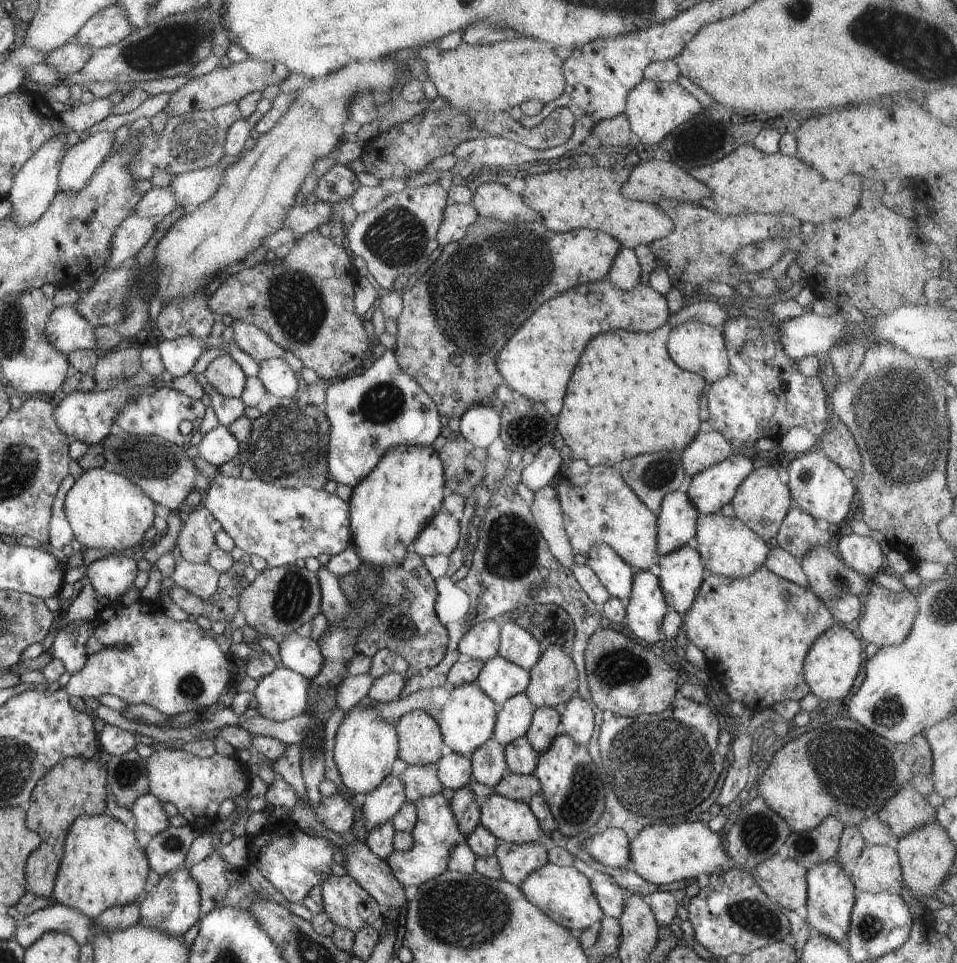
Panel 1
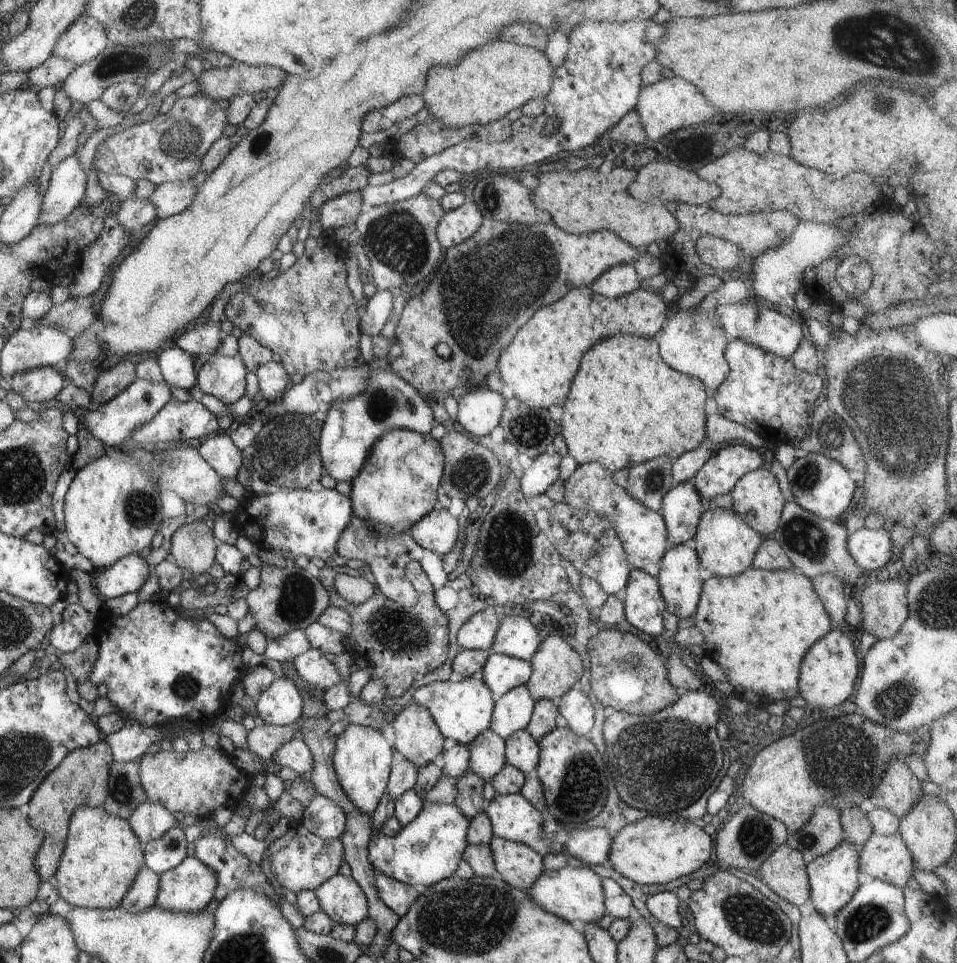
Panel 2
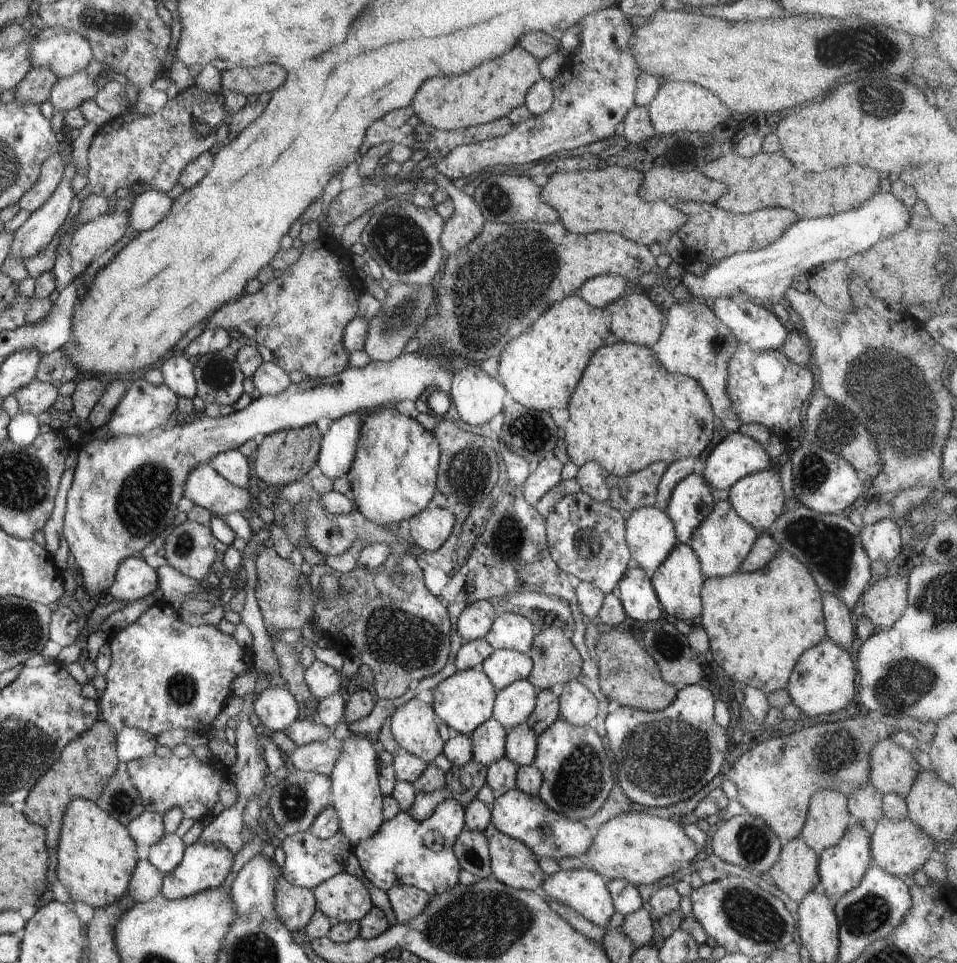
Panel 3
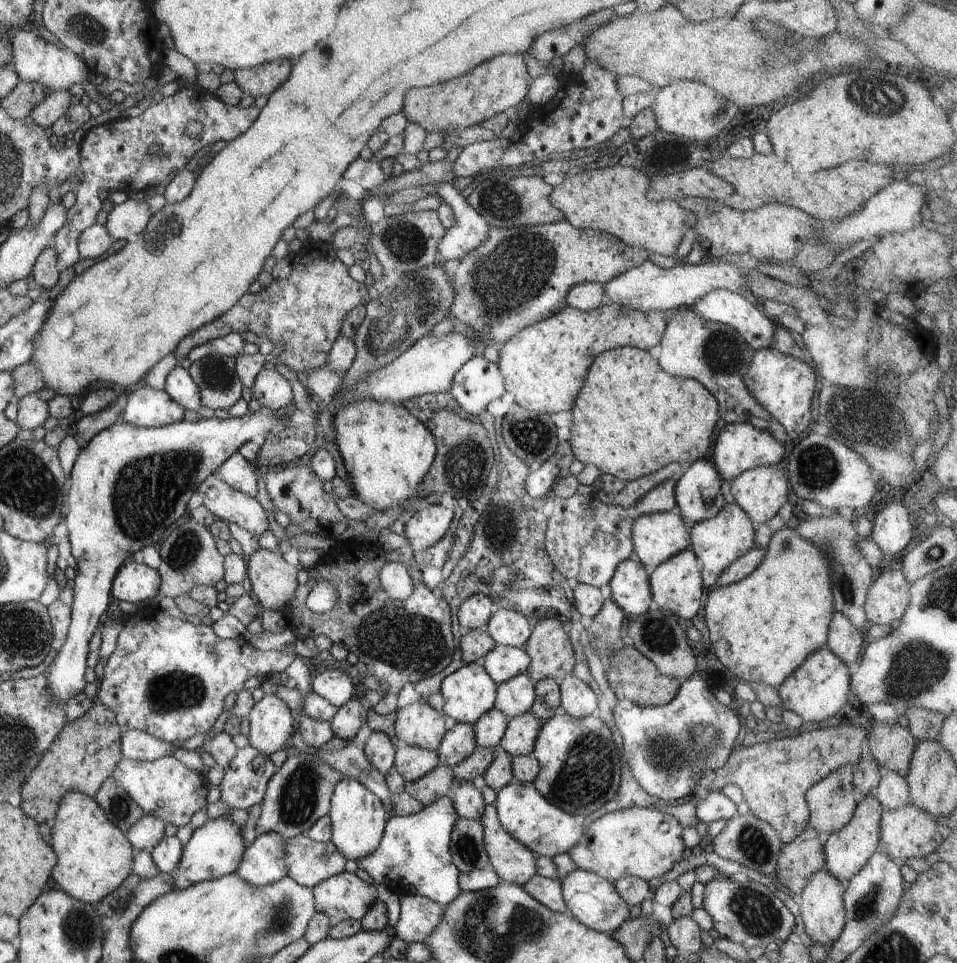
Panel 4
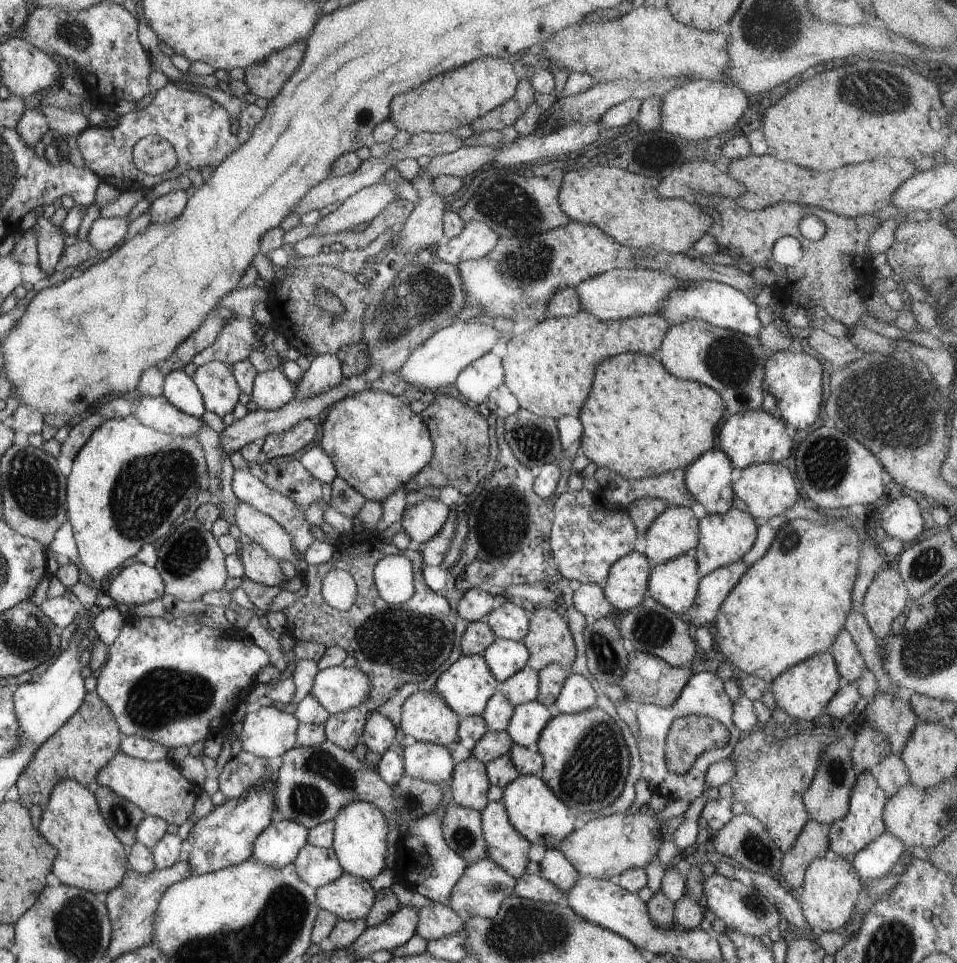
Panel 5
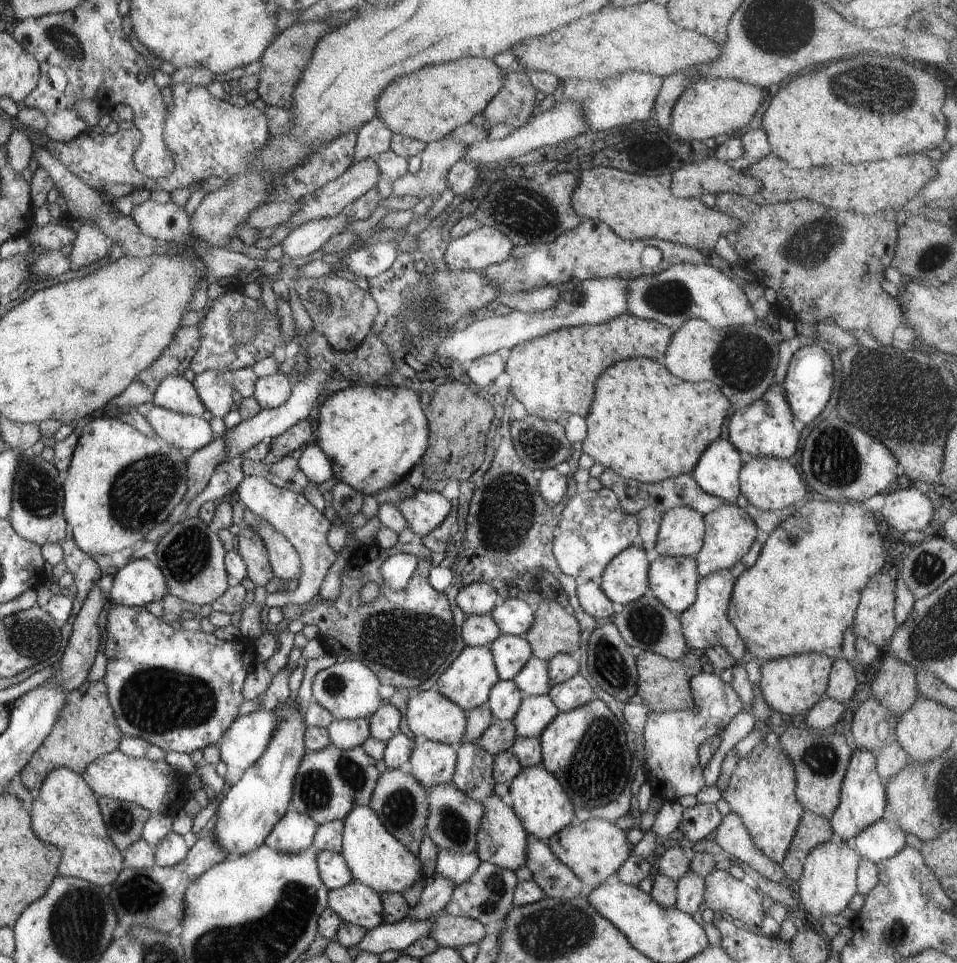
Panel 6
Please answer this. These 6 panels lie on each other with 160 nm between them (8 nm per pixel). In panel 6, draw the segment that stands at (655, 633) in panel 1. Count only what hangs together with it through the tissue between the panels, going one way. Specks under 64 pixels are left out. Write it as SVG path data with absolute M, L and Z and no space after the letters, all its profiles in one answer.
M630 545L606 565L601 574L600 586L617 607L644 596L649 588L648 569L651 558L643 548Z

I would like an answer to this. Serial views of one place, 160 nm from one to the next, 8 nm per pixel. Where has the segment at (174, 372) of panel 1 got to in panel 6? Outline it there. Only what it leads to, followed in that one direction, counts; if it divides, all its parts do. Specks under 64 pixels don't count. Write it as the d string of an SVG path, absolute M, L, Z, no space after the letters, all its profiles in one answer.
M167 376L155 390L151 404L195 417L206 410L194 385L183 376Z

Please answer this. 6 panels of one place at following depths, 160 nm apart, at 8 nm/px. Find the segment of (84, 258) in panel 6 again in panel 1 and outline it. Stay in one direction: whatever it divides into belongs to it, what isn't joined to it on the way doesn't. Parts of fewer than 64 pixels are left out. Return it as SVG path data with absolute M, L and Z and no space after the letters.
M214 165L173 177L168 188L175 197L177 206L191 210L214 196L222 184L225 170Z

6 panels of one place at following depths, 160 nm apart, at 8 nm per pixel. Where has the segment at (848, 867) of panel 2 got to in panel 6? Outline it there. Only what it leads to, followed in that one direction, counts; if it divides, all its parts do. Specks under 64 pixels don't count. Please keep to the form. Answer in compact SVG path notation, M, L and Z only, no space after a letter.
M856 747L853 750L840 791L840 804L829 820L834 834L845 841L852 841L870 824L882 819L886 806L885 782L878 774L877 760L871 750Z

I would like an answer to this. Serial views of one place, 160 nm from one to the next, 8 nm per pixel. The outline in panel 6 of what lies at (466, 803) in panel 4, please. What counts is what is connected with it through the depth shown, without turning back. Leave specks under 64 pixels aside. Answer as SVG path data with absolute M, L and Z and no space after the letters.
M474 741L461 743L456 747L457 763L452 784L473 798L484 800L493 793L493 754Z

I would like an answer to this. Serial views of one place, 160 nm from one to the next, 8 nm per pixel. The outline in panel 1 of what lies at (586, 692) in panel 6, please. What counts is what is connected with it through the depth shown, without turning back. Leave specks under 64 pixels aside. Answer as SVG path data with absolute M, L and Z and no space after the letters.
M572 697L560 718L566 734L586 746L594 732L594 712L590 704L582 697Z

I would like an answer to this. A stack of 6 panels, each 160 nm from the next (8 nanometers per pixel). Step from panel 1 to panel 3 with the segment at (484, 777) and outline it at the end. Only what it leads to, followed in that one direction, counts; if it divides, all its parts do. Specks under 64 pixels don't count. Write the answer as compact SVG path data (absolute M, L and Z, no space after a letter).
M493 716L469 734L474 760L488 766L505 755L507 731Z

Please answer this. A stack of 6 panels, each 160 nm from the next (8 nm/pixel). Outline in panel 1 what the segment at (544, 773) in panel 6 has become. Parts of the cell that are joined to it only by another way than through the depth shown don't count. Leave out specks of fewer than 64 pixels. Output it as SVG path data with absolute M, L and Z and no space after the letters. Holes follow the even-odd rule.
M494 791L486 799L480 800L481 825L490 831L498 840L507 843L540 843L550 845L550 834L540 826L529 806L522 801L506 798ZM618 827L597 832L585 842L590 856L608 867L628 868L630 865L629 836Z

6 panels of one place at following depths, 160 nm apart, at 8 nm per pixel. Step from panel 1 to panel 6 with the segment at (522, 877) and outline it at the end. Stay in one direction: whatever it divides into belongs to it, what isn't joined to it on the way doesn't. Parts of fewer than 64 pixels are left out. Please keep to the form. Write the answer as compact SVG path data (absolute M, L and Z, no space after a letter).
M496 793L481 800L483 817L477 832L475 853L481 861L488 861L498 868L518 870L526 862L527 832L516 816L508 799L501 799Z

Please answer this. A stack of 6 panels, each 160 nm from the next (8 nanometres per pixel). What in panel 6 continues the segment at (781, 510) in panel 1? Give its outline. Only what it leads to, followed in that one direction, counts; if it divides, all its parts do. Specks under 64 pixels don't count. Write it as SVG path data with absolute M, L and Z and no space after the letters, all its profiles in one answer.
M769 456L753 457L740 469L739 487L750 504L763 511L777 511L803 504L808 496L803 479L803 474L800 474L788 459Z

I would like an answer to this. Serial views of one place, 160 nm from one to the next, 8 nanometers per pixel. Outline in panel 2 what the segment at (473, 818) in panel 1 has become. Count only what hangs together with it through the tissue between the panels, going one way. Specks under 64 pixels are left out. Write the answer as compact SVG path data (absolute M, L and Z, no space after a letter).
M471 769L462 774L455 783L457 791L453 805L468 818L472 820L478 812L485 810L487 801L484 800L483 787L486 781L476 775Z

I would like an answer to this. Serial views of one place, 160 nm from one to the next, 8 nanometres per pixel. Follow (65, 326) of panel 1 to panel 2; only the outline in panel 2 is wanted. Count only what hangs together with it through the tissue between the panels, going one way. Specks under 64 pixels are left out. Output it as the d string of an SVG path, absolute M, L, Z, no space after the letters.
M46 325L23 326L6 338L5 346L2 347L2 376L9 380L14 375L28 371L30 368L59 366L72 355L74 346L76 342L62 329Z

